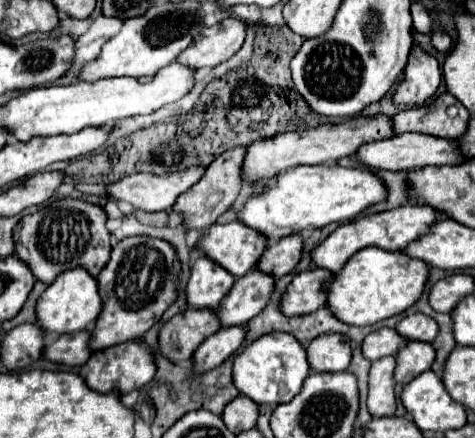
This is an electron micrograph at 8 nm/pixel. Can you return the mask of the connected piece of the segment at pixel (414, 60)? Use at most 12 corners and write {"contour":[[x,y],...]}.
{"contour":[[413,43],[393,105],[425,105],[442,83],[437,59]]}

